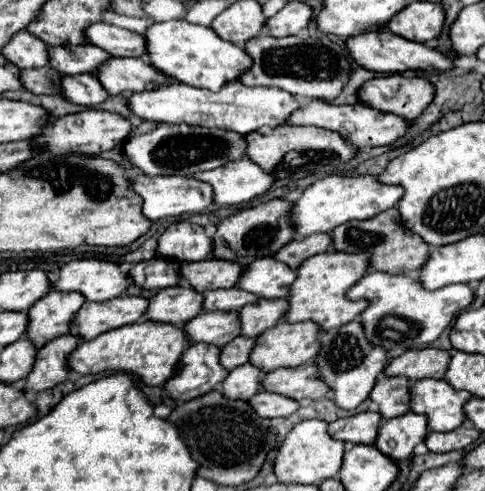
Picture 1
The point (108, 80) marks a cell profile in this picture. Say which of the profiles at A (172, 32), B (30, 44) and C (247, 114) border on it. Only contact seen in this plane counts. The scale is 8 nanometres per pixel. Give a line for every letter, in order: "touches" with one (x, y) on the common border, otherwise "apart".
A: touches (159, 70)
B: apart
C: touches (150, 88)

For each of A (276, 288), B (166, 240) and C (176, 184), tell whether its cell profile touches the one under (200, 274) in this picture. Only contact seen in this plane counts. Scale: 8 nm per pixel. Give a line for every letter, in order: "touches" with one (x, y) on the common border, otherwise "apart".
A: touches (239, 277)
B: touches (195, 261)
C: apart

